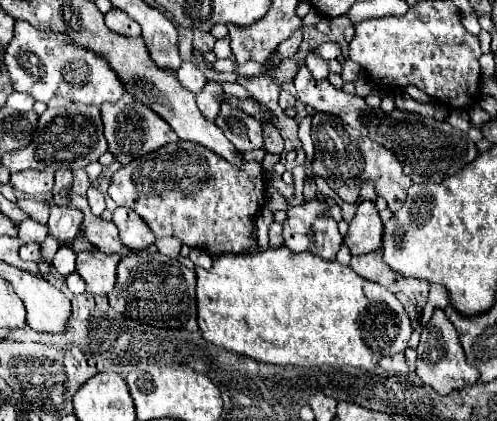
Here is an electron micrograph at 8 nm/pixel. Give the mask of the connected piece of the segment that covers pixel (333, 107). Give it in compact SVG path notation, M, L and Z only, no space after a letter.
M300 64L300 70L294 78L294 86L298 90L298 100L302 104L346 120L346 124L350 124L352 128L360 130L364 136L370 136L370 140L392 150L404 166L404 172L410 174L412 182L416 184L442 182L444 178L462 170L466 164L474 162L474 158L478 156L478 148L468 138L468 134L450 126L448 122L436 122L434 118L426 118L404 110L392 110L390 114L382 112L380 108L374 110L364 102L364 98L356 94L346 94L344 90L336 90L328 80L314 80L304 64Z

